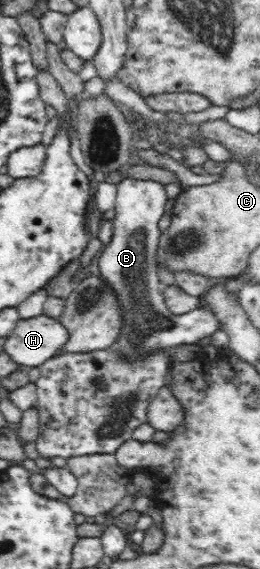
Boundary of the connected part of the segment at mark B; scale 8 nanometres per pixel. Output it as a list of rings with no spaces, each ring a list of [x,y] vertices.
[[[125,178],[122,182],[116,184],[119,188],[115,196],[115,216],[112,220],[113,235],[110,244],[104,246],[101,256],[98,256],[98,266],[100,276],[111,284],[111,287],[117,291],[123,307],[123,330],[120,332],[120,338],[112,344],[113,348],[125,348],[125,352],[137,352],[137,348],[153,348],[153,344],[165,344],[165,349],[177,345],[190,345],[193,342],[199,342],[199,338],[211,336],[214,332],[222,328],[222,324],[215,316],[215,313],[208,308],[195,308],[185,314],[173,314],[169,311],[165,297],[163,297],[163,284],[159,281],[157,275],[157,247],[159,237],[162,232],[159,229],[159,220],[165,214],[167,206],[167,193],[163,184],[154,180],[135,180]]]

